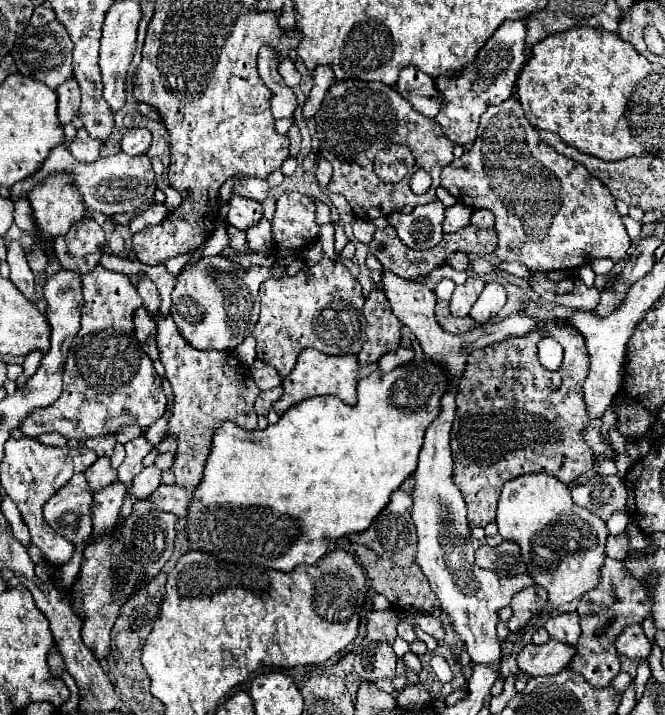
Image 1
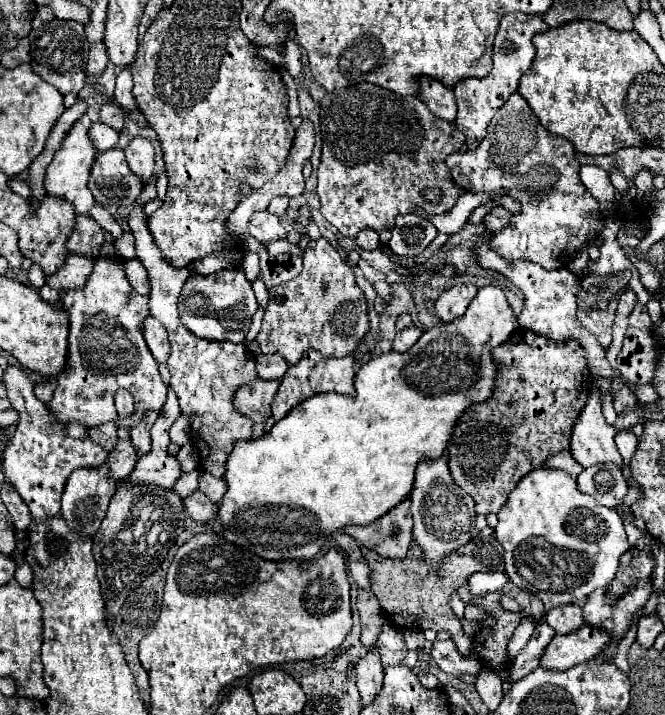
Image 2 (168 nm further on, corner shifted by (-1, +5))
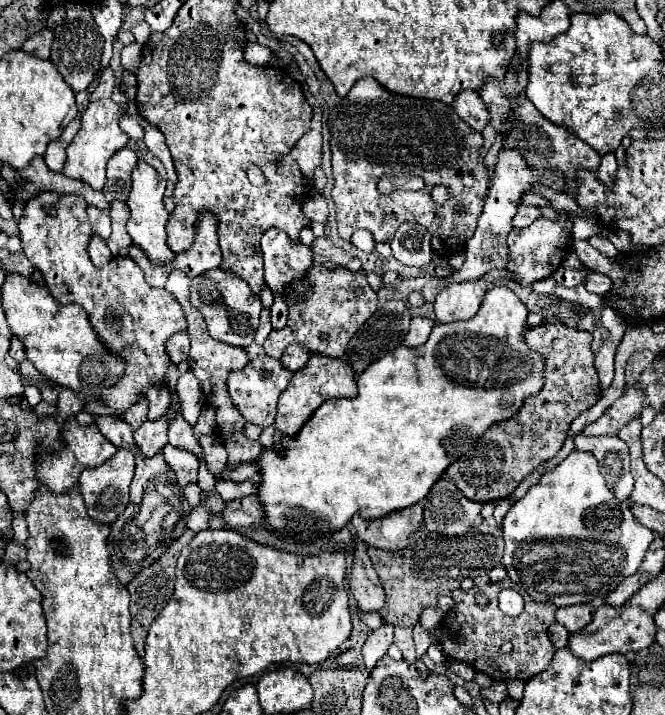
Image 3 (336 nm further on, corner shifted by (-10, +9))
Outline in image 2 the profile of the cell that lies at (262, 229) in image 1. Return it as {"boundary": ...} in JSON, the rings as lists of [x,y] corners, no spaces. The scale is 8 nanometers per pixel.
{"boundary":[[[253,252],[247,254],[247,258],[243,258],[241,268],[243,268],[245,276],[249,278],[249,282],[253,284],[257,280],[257,276],[259,276],[259,258],[257,258],[257,254],[253,254]]]}

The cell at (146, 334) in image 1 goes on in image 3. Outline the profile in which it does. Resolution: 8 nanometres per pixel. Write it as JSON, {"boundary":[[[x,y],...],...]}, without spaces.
{"boundary":[[[184,330],[172,334],[172,336],[168,338],[168,342],[166,342],[166,354],[170,356],[170,360],[172,360],[174,364],[178,364],[178,362],[182,362],[182,360],[188,358],[188,348],[190,348],[190,344],[188,344],[188,334],[186,334]]]}

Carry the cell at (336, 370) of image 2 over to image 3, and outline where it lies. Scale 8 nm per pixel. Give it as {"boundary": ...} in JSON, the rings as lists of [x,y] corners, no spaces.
{"boundary":[[[312,354],[308,364],[294,372],[288,388],[280,394],[278,400],[278,416],[276,416],[276,436],[274,436],[274,448],[280,448],[280,436],[282,434],[290,434],[294,436],[302,424],[308,420],[308,416],[328,398],[354,398],[358,394],[358,386],[356,386],[356,374],[352,370],[352,366],[346,360],[338,360],[338,358],[330,358],[324,354]]]}

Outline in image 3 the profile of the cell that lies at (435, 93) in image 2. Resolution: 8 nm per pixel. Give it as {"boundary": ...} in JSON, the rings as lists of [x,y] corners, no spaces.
{"boundary":[[[464,90],[460,92],[454,102],[452,102],[454,112],[466,122],[470,124],[474,130],[484,130],[484,126],[488,124],[488,110],[484,106],[484,102],[476,96],[476,92],[472,90]]]}

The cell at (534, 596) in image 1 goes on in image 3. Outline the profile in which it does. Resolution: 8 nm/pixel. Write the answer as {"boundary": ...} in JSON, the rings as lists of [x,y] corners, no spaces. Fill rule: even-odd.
{"boundary":[[[507,576],[498,584],[484,584],[484,586],[474,586],[468,592],[462,592],[460,588],[452,592],[452,598],[456,602],[454,610],[446,616],[440,628],[440,642],[448,658],[452,660],[462,660],[470,666],[474,666],[478,672],[488,674],[494,680],[528,680],[536,672],[544,672],[544,668],[550,664],[554,656],[554,648],[548,640],[548,626],[555,622],[556,606],[552,602],[536,602],[530,598],[524,590],[519,593],[526,600],[524,612],[520,616],[504,616],[498,608],[498,594],[503,589],[515,589],[515,584]],[[476,592],[488,596],[486,606],[476,604]],[[508,640],[512,642],[512,652],[504,654],[500,650],[502,642]]]}

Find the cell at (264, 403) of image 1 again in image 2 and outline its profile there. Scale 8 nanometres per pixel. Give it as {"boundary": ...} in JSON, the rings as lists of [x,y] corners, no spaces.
{"boundary":[[[257,378],[251,384],[243,384],[235,390],[233,406],[253,422],[265,422],[271,416],[271,400],[279,388],[279,380]]]}

